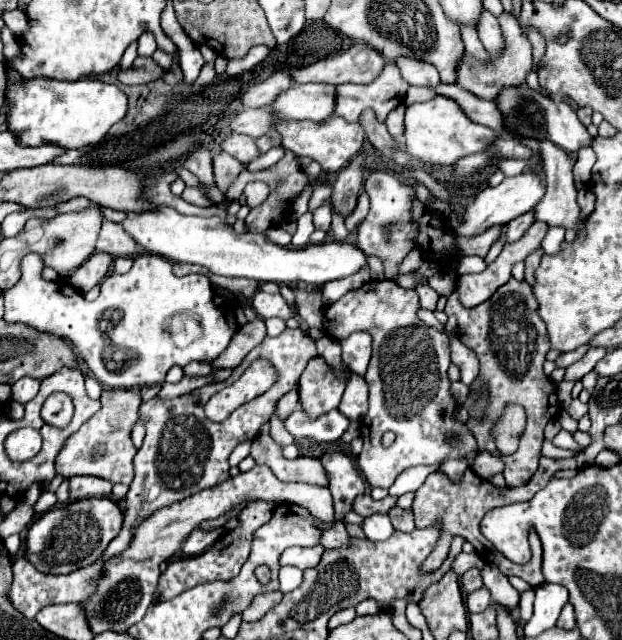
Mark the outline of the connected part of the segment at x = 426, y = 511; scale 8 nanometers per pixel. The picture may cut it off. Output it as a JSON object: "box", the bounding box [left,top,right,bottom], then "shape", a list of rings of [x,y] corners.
{"box":[414,457,574,585],"shape":[[[540,457],[540,465],[538,465],[538,471],[534,473],[534,477],[522,485],[522,487],[494,487],[490,481],[478,477],[476,473],[470,473],[470,469],[464,473],[462,481],[458,485],[450,483],[444,475],[440,473],[432,473],[428,475],[428,479],[424,481],[424,485],[416,491],[416,497],[414,497],[414,521],[416,521],[416,527],[426,527],[426,525],[432,525],[434,521],[440,521],[442,523],[442,537],[438,541],[438,547],[434,549],[434,553],[430,553],[430,557],[424,561],[424,571],[434,571],[438,569],[438,565],[444,561],[444,557],[448,555],[448,547],[450,547],[450,539],[454,535],[460,535],[464,539],[468,539],[476,551],[486,559],[486,561],[494,561],[500,571],[504,575],[516,575],[520,579],[524,579],[526,583],[530,585],[542,585],[544,583],[544,577],[542,577],[542,571],[540,571],[540,563],[542,563],[542,555],[540,553],[532,553],[532,559],[524,565],[518,565],[518,563],[508,563],[506,557],[502,557],[502,553],[498,553],[480,533],[480,521],[482,517],[488,513],[488,509],[496,509],[496,507],[502,507],[502,505],[510,505],[510,503],[518,503],[518,501],[526,501],[530,497],[534,497],[534,493],[546,485],[552,475],[560,469],[574,469],[574,457],[570,459],[550,459],[550,457]]]}

